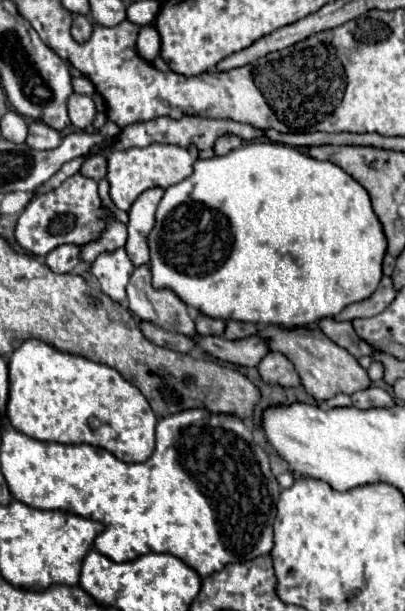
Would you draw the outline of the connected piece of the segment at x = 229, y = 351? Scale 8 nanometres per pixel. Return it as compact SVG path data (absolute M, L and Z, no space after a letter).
M194 336L194 340L204 352L238 366L258 366L260 360L270 352L268 340L262 336L250 336L242 340L226 340L222 336Z

